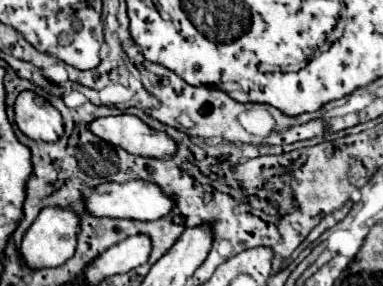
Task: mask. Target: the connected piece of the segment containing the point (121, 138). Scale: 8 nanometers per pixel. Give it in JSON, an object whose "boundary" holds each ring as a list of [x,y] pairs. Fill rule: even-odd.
{"boundary":[[[130,114],[98,118],[90,124],[90,130],[102,140],[144,158],[174,156],[178,148],[172,136],[168,136],[166,132],[152,130],[138,116],[130,116]]]}

